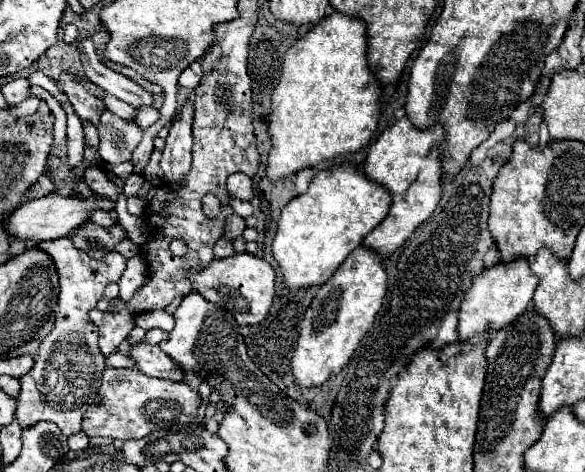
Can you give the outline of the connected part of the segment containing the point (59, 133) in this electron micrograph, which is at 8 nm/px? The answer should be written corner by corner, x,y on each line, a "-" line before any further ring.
32,87
32,95
34,97
42,97
47,102
48,107
55,117
53,130
54,145
62,145
66,141
66,113
58,103
58,101
42,87

